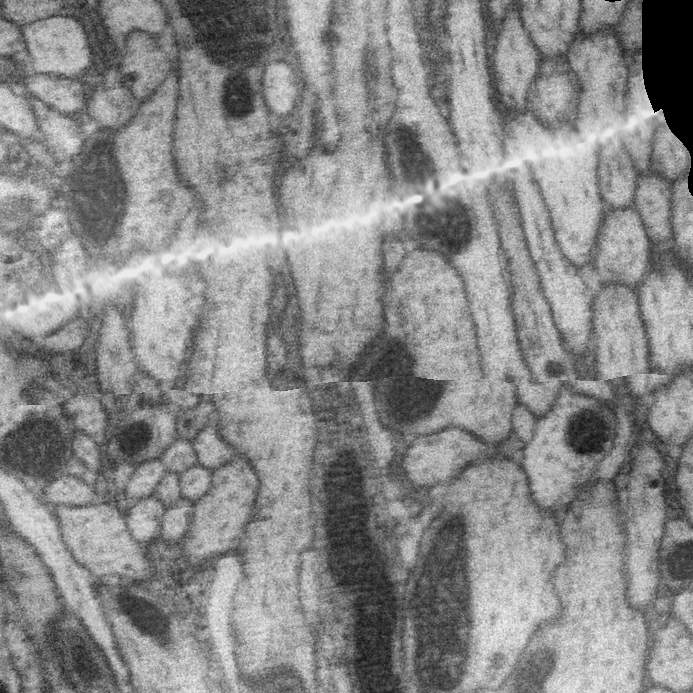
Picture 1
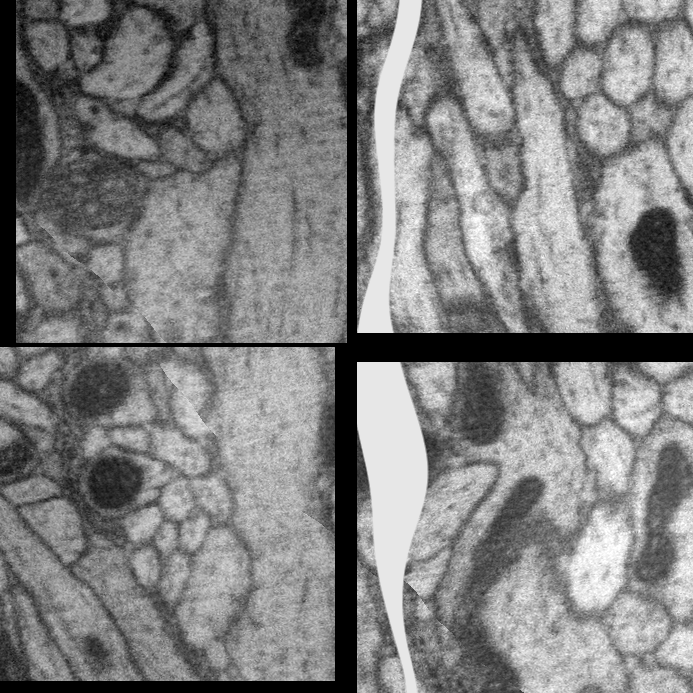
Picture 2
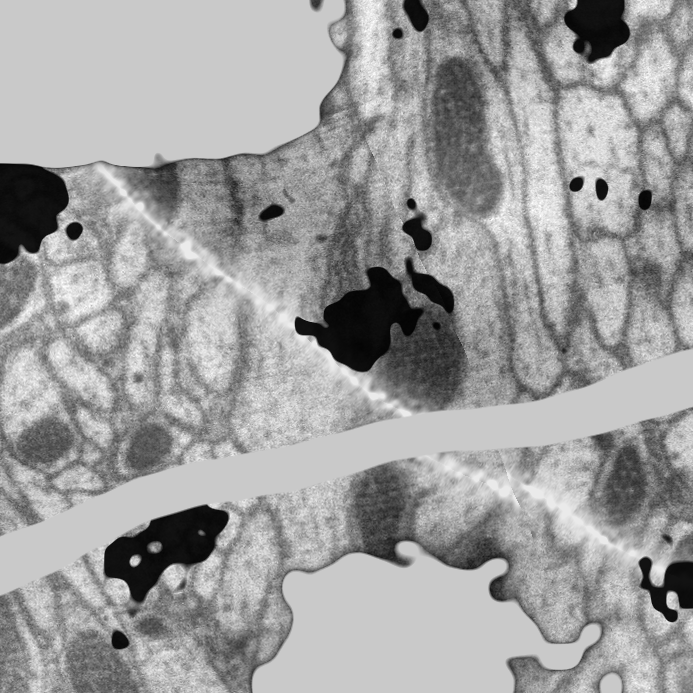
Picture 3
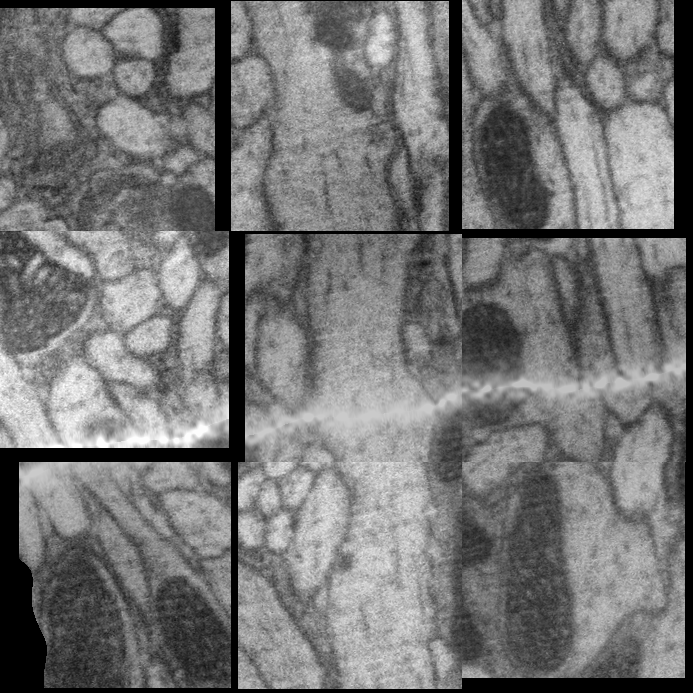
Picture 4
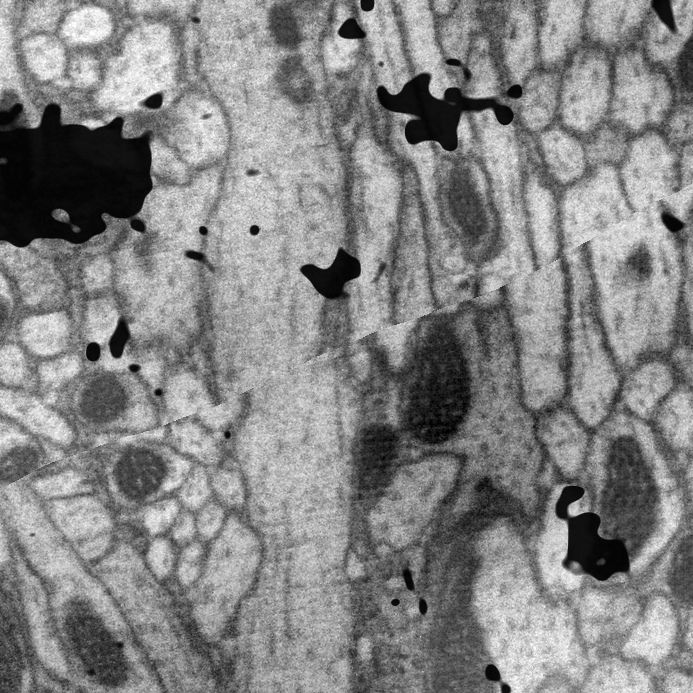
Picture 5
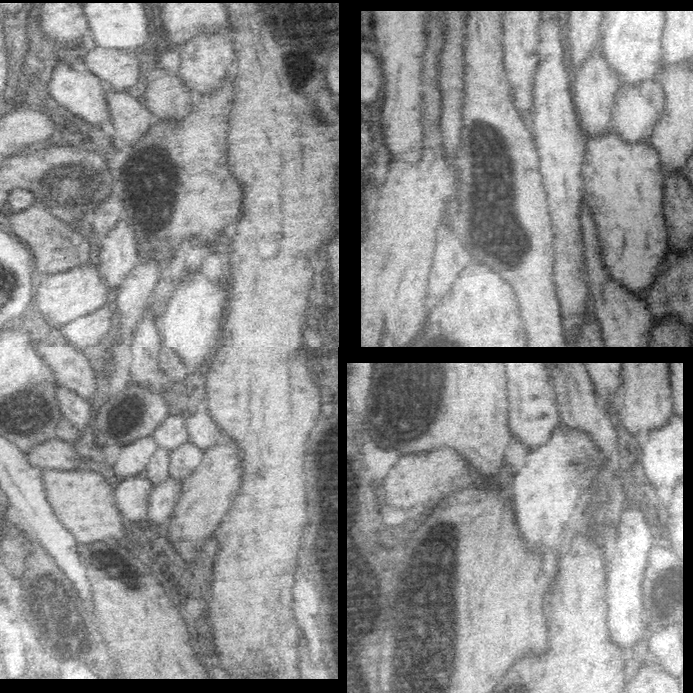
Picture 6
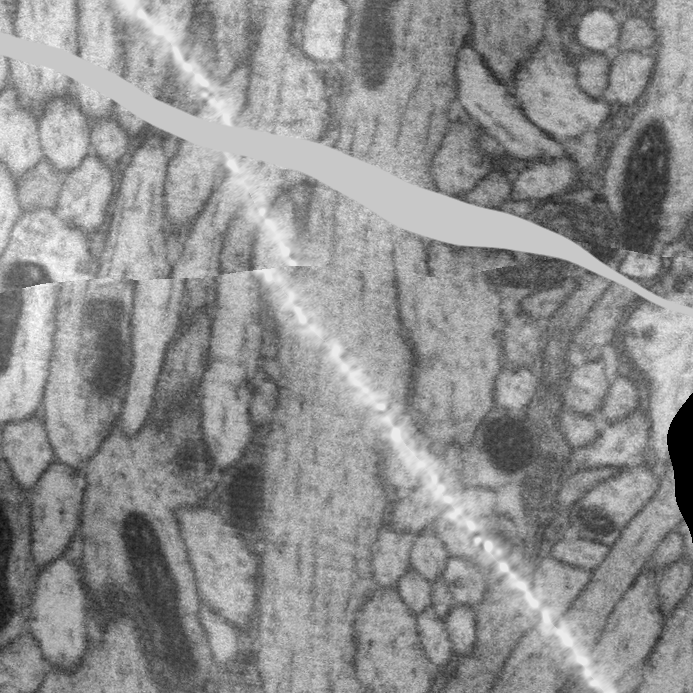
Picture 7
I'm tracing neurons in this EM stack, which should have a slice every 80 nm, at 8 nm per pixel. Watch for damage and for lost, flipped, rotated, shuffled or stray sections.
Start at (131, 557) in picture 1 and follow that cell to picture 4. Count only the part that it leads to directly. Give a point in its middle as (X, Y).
(202, 520)

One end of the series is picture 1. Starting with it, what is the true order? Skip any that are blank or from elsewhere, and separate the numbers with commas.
1, 6, 3, 4, 5, 2, 7

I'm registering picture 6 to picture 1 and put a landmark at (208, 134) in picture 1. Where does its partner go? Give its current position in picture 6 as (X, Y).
(268, 117)

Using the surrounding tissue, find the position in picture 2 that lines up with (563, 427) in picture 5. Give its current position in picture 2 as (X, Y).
(608, 424)

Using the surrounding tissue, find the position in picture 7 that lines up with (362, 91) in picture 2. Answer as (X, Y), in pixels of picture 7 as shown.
(313, 131)

